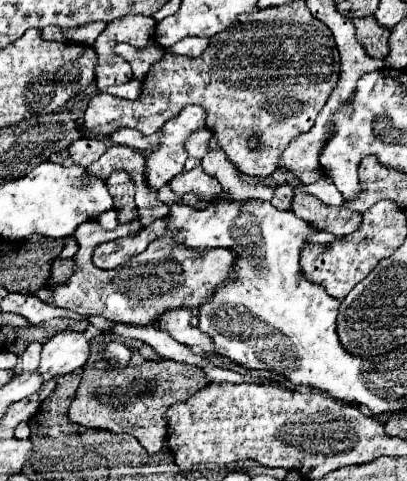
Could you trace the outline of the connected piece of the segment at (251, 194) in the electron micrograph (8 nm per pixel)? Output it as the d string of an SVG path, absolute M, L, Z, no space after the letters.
M216 148L210 150L201 160L204 171L215 177L221 184L223 191L228 192L232 198L236 200L248 200L248 198L256 198L256 200L270 200L274 196L274 188L270 188L268 184L248 184L242 182L238 168L234 168L234 164L228 162L224 150Z

